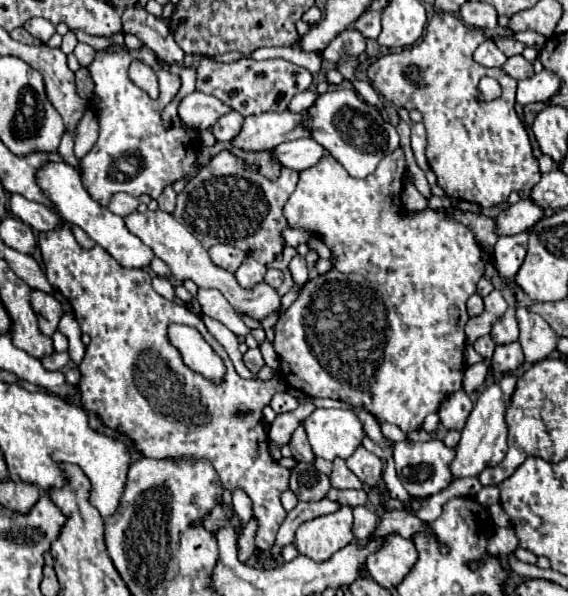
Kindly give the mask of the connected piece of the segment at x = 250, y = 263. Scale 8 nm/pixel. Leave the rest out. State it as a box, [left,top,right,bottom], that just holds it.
[236,257,266,287]

